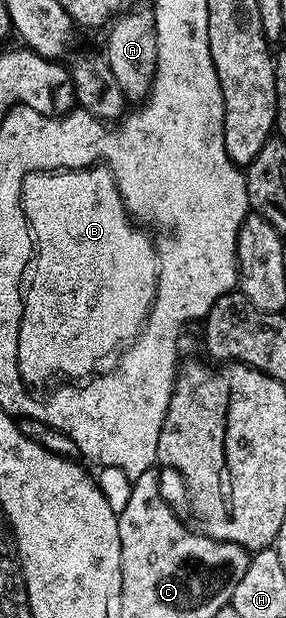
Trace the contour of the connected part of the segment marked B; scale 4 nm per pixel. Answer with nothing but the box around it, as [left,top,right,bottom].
[16,167,158,387]

